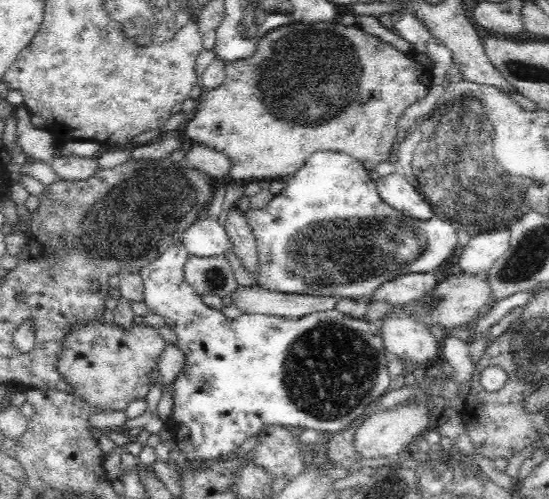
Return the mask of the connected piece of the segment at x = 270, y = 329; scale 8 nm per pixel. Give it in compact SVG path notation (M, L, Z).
M182 243L176 244L166 250L154 263L146 265L138 273L142 277L144 285L144 302L148 312L158 314L166 319L166 324L174 330L177 342L176 346L184 352L185 362L182 369L176 376L176 380L172 382L173 386L170 390L172 396L172 428L174 432L180 434L172 434L172 438L176 438L175 444L178 444L180 450L180 458L186 460L208 460L230 454L238 448L244 440L250 436L257 436L268 426L294 426L294 428L312 428L323 435L329 435L348 427L350 423L357 418L364 417L369 413L369 404L374 402L378 396L383 396L390 390L391 378L387 371L387 361L385 357L385 347L383 346L383 338L381 335L381 327L375 323L369 323L364 318L355 319L351 316L336 310L327 310L324 312L306 313L301 317L281 317L268 316L266 313L246 313L235 319L225 317L220 310L208 307L202 302L196 291L186 282L184 267L189 257L189 250Z

